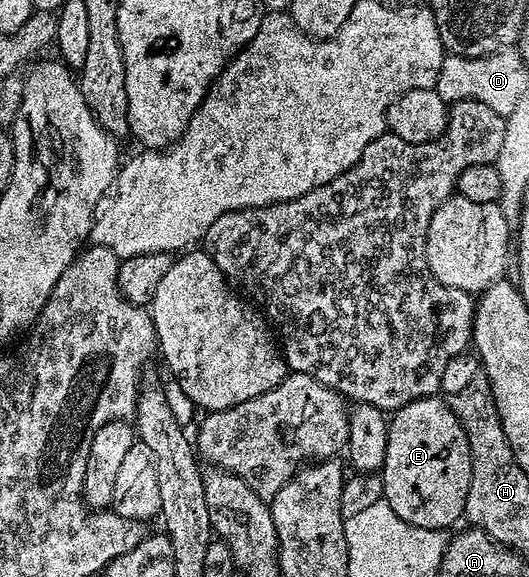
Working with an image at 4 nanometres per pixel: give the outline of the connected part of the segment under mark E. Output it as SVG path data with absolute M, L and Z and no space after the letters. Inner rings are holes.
M426 396L395 409L387 426L381 475L383 499L397 518L413 526L440 530L450 529L450 524L464 519L471 451L469 438L446 399Z

